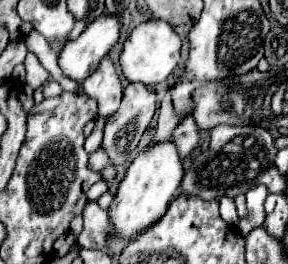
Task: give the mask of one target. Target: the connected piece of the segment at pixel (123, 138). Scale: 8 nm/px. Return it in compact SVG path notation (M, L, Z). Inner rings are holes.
M133 82L127 84L119 110L107 118L105 136L103 136L103 148L107 150L107 154L115 166L123 164L129 158L129 154L137 148L143 132L147 130L147 126L155 114L155 102L157 102L155 92L151 88L147 88L145 84L133 84Z

